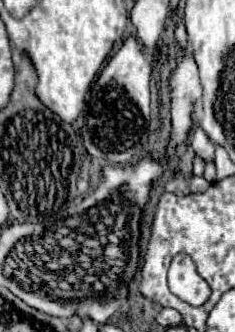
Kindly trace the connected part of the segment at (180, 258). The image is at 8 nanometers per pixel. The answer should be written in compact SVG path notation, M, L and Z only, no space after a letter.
M178 253L168 269L168 287L182 301L200 307L210 297L210 285L200 277L192 257Z

